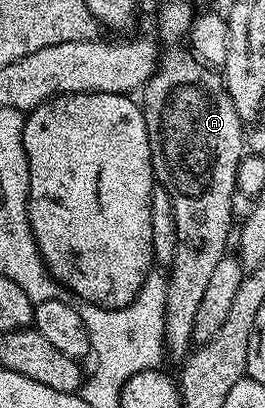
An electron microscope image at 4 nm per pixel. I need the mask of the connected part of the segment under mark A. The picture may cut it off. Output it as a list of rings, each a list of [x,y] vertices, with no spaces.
[[[164,48],[158,69],[141,90],[141,108],[151,148],[151,170],[155,173],[156,182],[173,203],[173,215],[177,223],[179,245],[173,251],[167,277],[163,343],[166,356],[178,359],[186,358],[192,348],[193,319],[197,316],[197,307],[201,307],[201,299],[205,296],[213,270],[228,252],[227,236],[233,233],[231,208],[235,205],[235,180],[239,177],[239,160],[245,154],[245,123],[237,115],[233,99],[229,99],[222,76],[212,66],[195,60],[194,53],[183,49]]]

